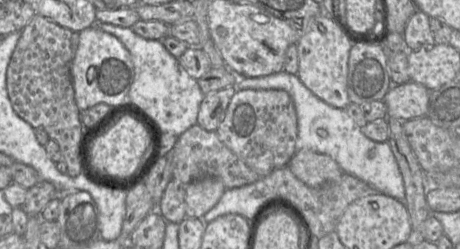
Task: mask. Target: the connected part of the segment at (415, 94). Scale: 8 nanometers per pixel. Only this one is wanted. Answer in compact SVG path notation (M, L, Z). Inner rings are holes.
M413 81L393 85L383 99L388 117L407 121L425 116L430 91L433 90Z

